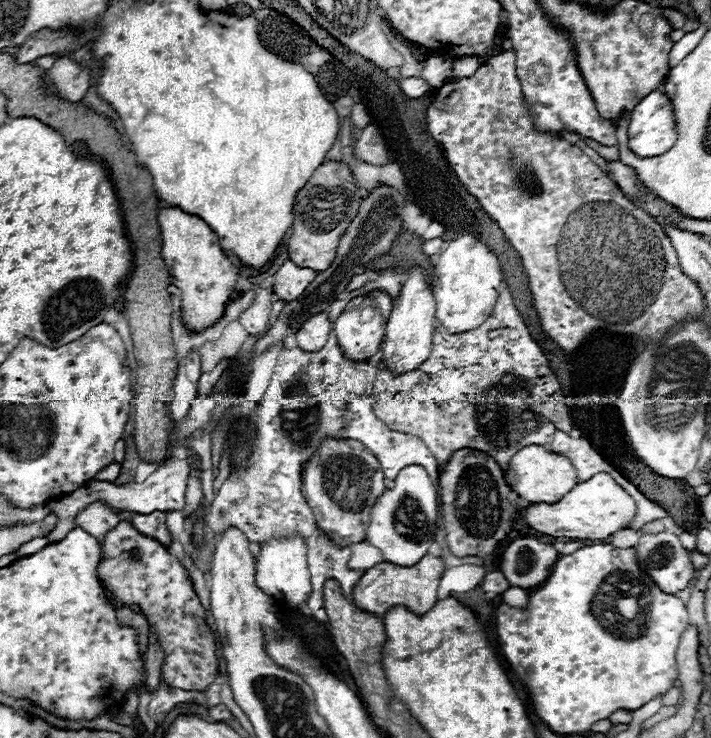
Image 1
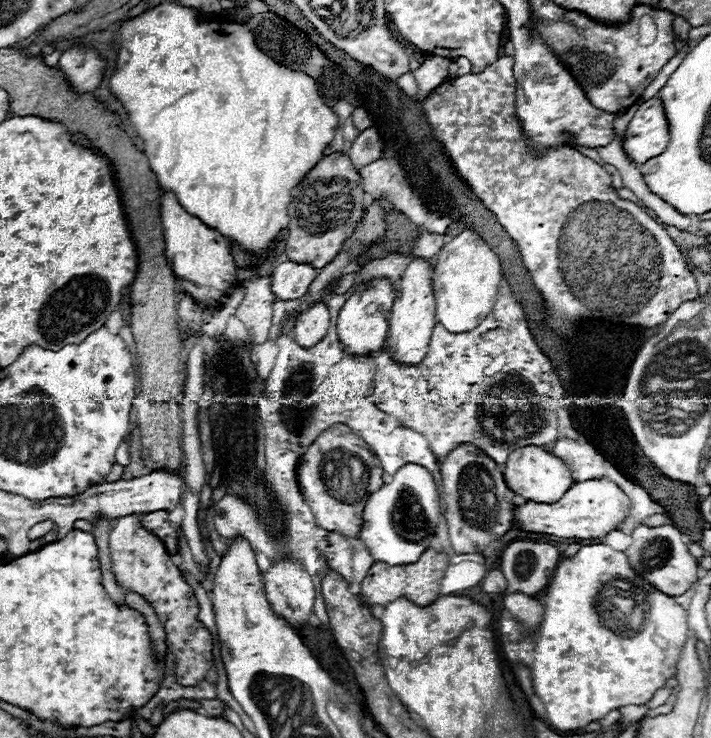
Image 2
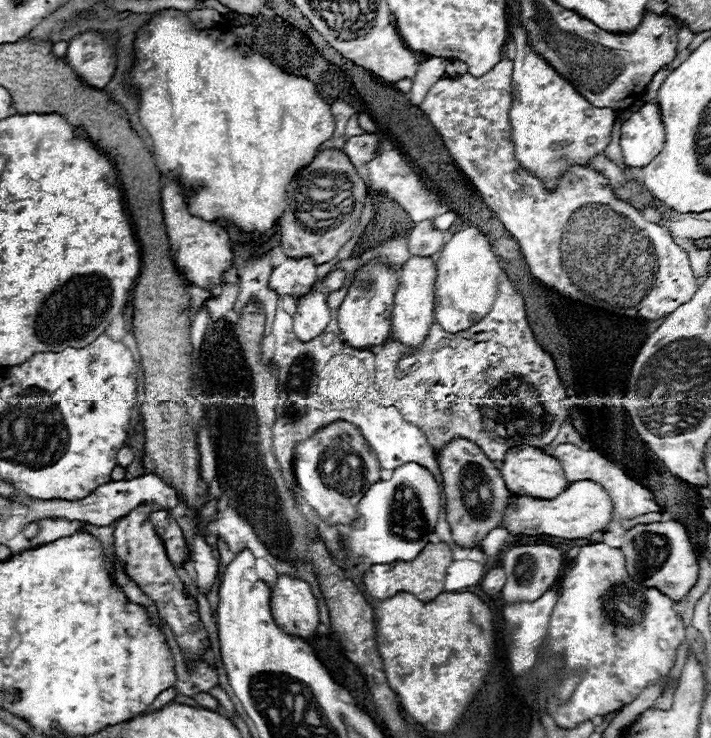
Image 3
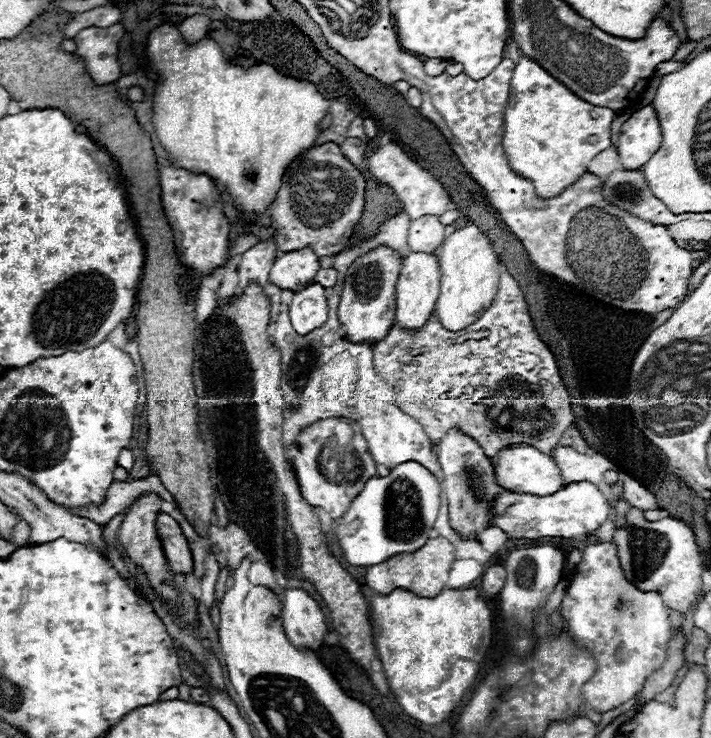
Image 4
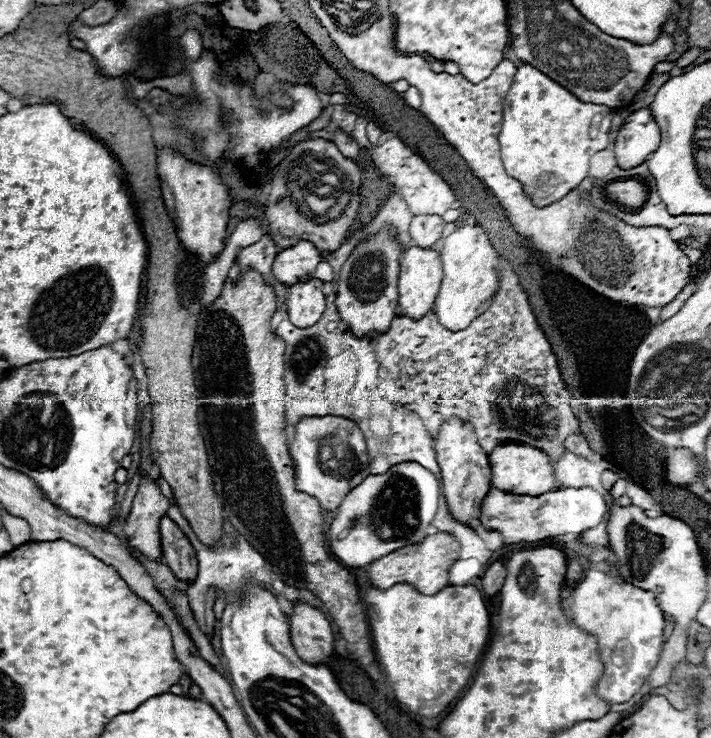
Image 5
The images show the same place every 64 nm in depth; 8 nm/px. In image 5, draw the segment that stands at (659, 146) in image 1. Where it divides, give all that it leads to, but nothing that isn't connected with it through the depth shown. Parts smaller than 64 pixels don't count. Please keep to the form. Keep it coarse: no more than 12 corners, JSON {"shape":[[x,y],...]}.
{"shape":[[650,108],[630,114],[614,142],[628,170],[660,146]]}

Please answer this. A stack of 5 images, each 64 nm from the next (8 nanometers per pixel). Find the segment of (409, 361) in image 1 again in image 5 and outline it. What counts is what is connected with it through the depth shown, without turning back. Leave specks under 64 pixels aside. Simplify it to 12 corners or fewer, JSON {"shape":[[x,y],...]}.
{"shape":[[432,248],[402,254],[398,316],[424,318],[438,296],[442,260]]}

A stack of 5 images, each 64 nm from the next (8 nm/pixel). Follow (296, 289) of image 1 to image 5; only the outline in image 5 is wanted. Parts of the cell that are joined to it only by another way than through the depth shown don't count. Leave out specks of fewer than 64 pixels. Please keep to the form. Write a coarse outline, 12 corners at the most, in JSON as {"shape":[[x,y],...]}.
{"shape":[[302,240],[278,252],[272,274],[294,286],[310,280],[322,256]]}

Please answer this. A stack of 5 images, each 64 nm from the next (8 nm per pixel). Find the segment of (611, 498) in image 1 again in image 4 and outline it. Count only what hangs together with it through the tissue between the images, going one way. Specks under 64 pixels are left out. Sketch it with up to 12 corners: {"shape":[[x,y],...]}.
{"shape":[[592,482],[550,496],[504,490],[492,526],[508,538],[590,536],[610,514]]}

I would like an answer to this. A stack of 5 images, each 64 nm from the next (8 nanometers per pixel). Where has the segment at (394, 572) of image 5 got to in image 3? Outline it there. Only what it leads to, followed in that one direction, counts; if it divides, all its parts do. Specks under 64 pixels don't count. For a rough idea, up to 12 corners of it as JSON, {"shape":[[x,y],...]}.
{"shape":[[428,544],[412,562],[372,564],[364,590],[422,602],[444,592],[452,552]]}

